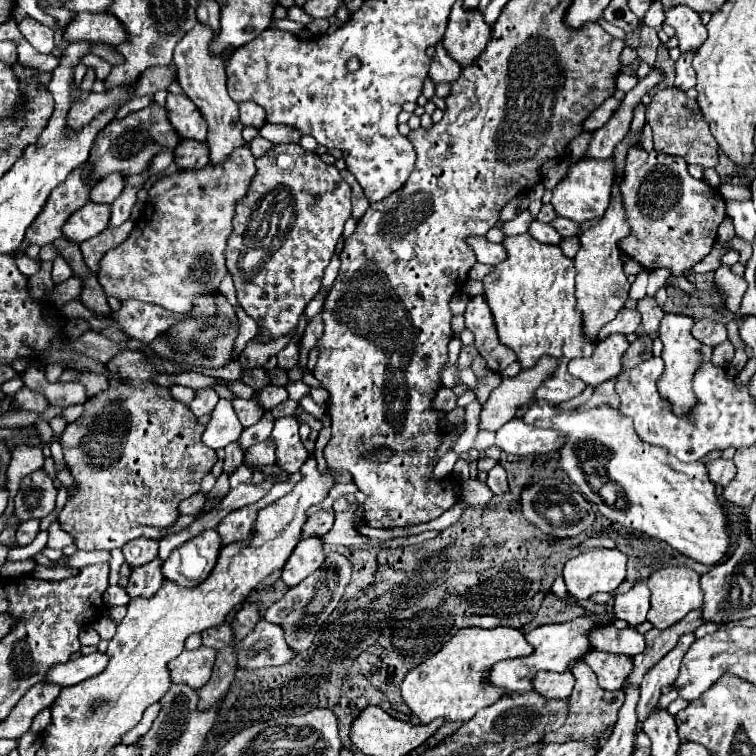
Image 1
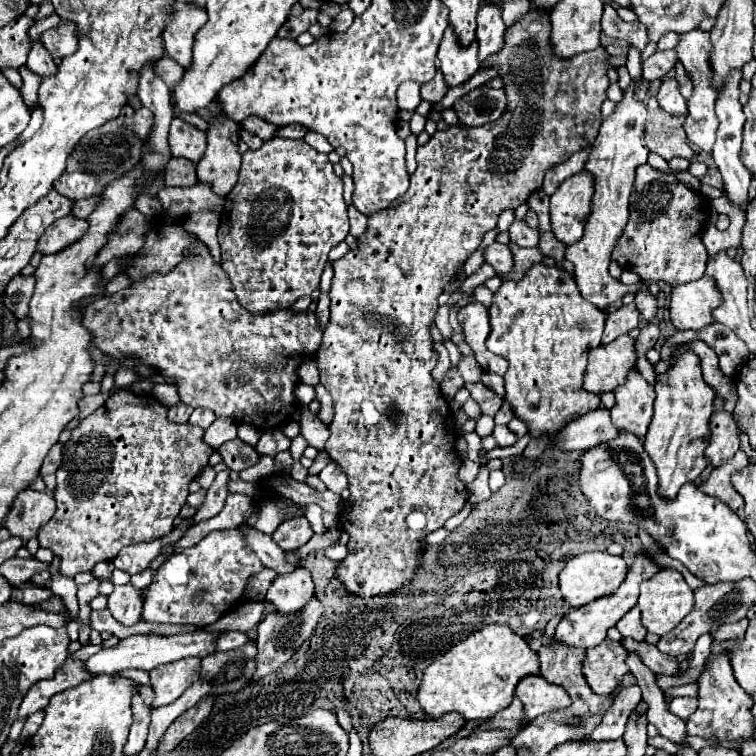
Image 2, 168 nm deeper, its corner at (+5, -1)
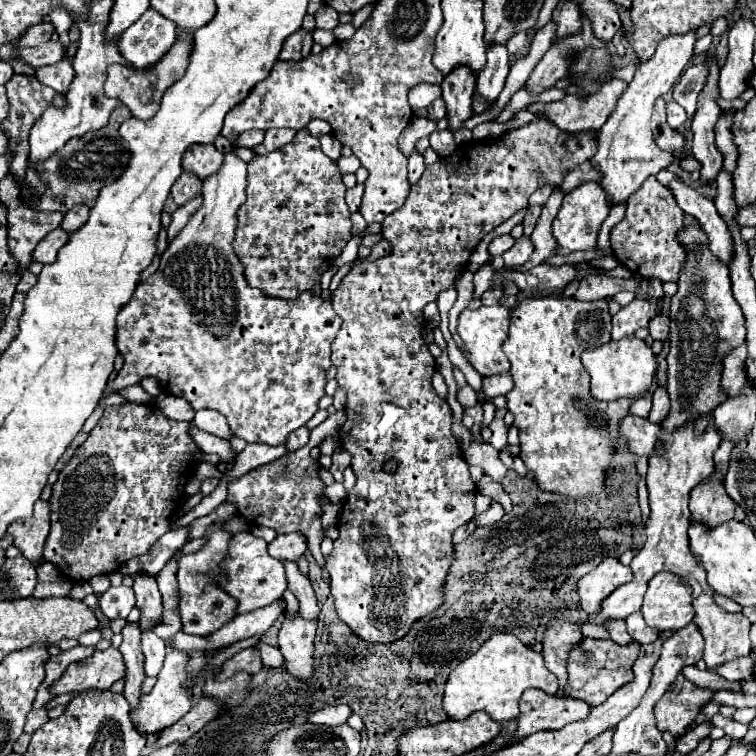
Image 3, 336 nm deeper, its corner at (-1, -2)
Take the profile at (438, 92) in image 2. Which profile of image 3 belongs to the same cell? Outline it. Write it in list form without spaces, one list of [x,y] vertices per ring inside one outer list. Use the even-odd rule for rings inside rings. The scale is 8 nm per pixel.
[[[438,97],[430,107],[428,107],[428,117],[430,119],[442,119],[446,115],[446,103],[444,103],[444,99],[442,97]]]

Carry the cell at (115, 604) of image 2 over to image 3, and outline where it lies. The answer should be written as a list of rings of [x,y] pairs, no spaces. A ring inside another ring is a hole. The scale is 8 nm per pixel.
[[[126,623],[126,627],[122,629],[122,645],[120,645],[120,653],[124,655],[124,663],[126,663],[126,687],[124,687],[124,697],[128,699],[130,707],[136,709],[140,705],[140,697],[142,697],[142,681],[146,679],[144,673],[144,655],[142,655],[142,647],[140,647],[140,623]]]

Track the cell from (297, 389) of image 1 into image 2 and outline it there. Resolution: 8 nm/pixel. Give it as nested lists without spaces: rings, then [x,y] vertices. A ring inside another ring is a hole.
[[[300,384],[298,390],[296,390],[296,398],[300,404],[310,404],[314,398],[316,398],[316,392],[312,386],[306,386],[306,384]]]

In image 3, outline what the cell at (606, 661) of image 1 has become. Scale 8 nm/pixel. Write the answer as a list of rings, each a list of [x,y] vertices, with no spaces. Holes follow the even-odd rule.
[[[582,639],[580,647],[572,651],[568,659],[568,689],[566,695],[586,701],[588,705],[604,703],[616,689],[626,685],[632,679],[632,665],[638,657],[640,645],[636,647],[620,647],[612,639]]]

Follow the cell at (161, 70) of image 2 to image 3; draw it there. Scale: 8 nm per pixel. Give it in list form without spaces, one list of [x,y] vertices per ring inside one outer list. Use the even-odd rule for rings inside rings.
[[[176,39],[176,43],[172,45],[172,51],[168,51],[168,55],[164,55],[164,61],[160,61],[160,67],[156,67],[156,71],[136,71],[136,69],[128,69],[124,65],[112,65],[108,69],[108,79],[104,83],[104,91],[108,97],[120,99],[134,117],[146,119],[156,115],[158,107],[160,107],[160,97],[162,93],[176,83],[188,67],[188,57],[192,51],[192,43],[184,43],[184,39]]]

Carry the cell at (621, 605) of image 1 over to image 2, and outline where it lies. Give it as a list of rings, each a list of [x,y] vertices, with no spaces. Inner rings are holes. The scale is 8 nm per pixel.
[[[634,606],[622,620],[618,620],[616,628],[620,630],[620,634],[622,634],[624,638],[634,638],[634,640],[638,640],[638,642],[642,642],[644,636],[646,636],[646,628],[644,628],[642,622],[640,622],[640,610],[638,610],[636,606]]]

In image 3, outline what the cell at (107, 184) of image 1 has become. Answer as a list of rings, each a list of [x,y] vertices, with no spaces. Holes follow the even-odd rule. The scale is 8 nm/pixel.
[[[76,205],[76,207],[72,207],[72,209],[64,215],[62,229],[66,229],[68,233],[78,231],[78,229],[86,223],[86,219],[88,219],[88,211],[90,211],[90,207],[86,207],[86,205]]]

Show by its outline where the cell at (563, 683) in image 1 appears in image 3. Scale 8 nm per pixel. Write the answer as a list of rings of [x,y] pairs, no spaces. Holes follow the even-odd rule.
[[[540,689],[524,691],[520,699],[520,715],[514,739],[524,739],[536,731],[560,729],[572,721],[586,719],[590,705],[582,699],[548,695]]]

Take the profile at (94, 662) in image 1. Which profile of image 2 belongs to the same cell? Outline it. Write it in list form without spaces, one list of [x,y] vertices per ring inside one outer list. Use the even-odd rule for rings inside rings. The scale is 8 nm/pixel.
[[[194,630],[188,634],[176,634],[176,636],[130,636],[120,640],[120,644],[112,648],[104,648],[98,654],[94,654],[86,668],[92,674],[114,674],[126,668],[140,668],[140,670],[152,670],[160,664],[176,662],[186,656],[198,656],[204,658],[214,652],[214,638],[218,638],[220,632],[206,632],[206,630]]]

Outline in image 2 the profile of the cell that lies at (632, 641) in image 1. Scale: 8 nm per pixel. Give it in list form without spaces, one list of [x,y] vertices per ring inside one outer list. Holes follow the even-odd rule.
[[[622,640],[622,646],[626,650],[634,650],[642,662],[656,674],[668,674],[668,676],[676,676],[680,672],[680,664],[676,662],[674,656],[668,656],[668,654],[662,654],[656,646],[650,646],[646,642],[636,642],[636,640]]]

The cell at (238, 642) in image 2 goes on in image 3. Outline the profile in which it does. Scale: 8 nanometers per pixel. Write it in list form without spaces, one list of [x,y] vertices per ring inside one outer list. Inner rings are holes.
[[[258,641],[254,647],[260,651],[260,657],[262,657],[264,665],[268,665],[268,667],[282,667],[284,665],[284,657],[280,655],[278,647],[272,647],[264,641]]]

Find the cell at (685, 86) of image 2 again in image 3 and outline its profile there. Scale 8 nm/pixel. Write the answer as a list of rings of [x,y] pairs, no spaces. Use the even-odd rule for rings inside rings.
[[[694,63],[682,73],[676,87],[672,89],[672,97],[686,109],[690,117],[696,111],[696,97],[702,91],[704,83],[706,83],[706,67],[702,63]]]

